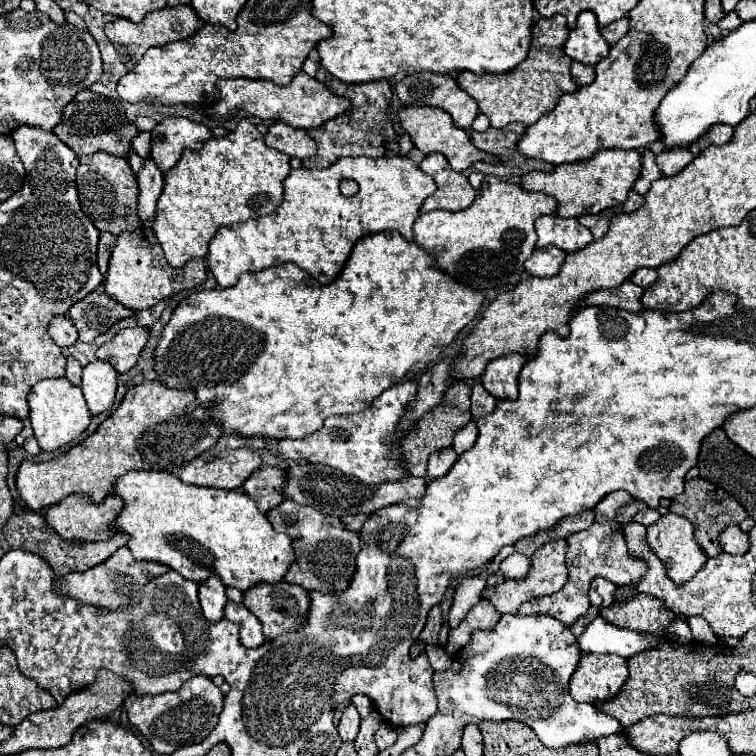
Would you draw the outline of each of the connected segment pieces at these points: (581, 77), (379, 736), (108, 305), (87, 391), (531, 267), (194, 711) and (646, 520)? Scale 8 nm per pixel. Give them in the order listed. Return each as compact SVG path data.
M573 61L573 65L571 65L571 75L577 85L589 85L595 81L595 69L589 65L577 63L577 61Z
M383 725L377 733L375 733L375 743L377 747L383 751L387 747L391 747L397 739L397 729L395 727L389 727L389 725Z
M99 285L85 299L75 303L67 313L79 333L79 341L83 341L83 343L91 343L97 335L105 333L117 321L133 317L137 313L137 311L127 309L121 303L113 301L113 297L105 295L103 289L105 287Z
M93 361L83 367L81 383L85 401L93 415L111 409L117 391L117 371L107 361Z
M549 245L549 247L541 247L535 249L533 255L525 261L525 269L533 275L533 277L553 277L559 273L563 261L565 261L565 251Z
M207 675L191 677L179 691L165 691L161 695L129 695L125 699L125 709L129 713L129 723L149 741L155 753L171 755L179 747L201 743L217 725L223 709L223 691L213 685Z
M645 509L645 511L639 511L639 513L635 515L635 521L647 527L647 525L657 523L657 519L659 519L659 517L661 517L661 515L659 515L655 509Z

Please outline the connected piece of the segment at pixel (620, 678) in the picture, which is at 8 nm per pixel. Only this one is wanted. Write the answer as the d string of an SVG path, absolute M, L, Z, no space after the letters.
M583 655L571 681L569 693L579 703L607 701L621 691L629 677L627 659L621 655Z

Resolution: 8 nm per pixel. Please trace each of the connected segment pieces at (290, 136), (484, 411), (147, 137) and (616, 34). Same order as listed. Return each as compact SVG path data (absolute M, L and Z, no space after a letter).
M279 121L269 127L265 135L265 145L297 159L307 159L317 153L317 145L305 129L293 129Z
M475 383L473 385L473 395L471 395L471 415L473 415L473 421L493 413L497 405L497 399L487 393L487 389L481 385L481 383Z
M139 133L135 139L133 139L133 149L139 157L147 159L149 157L149 147L151 147L151 133Z
M623 17L623 19L619 19L619 21L609 23L609 27L603 27L603 29L601 29L601 35L605 37L605 41L607 41L609 45L615 45L621 37L627 35L627 31L629 31L629 19Z

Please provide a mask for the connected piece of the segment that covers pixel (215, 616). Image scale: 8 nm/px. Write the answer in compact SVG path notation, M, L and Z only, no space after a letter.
M211 575L207 581L199 583L199 601L203 615L211 623L223 619L223 607L227 603L227 595L225 595L225 585L221 583L221 579L217 579L217 575Z

